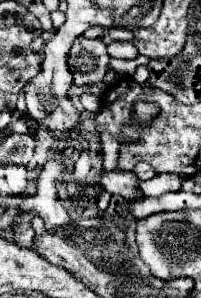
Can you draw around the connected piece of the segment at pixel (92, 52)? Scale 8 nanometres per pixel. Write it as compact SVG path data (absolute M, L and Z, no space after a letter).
M79 35L69 51L69 69L73 73L73 83L75 85L91 85L91 83L101 83L103 75L109 67L109 53L107 45L103 43L101 37L97 39L87 39L85 35Z

